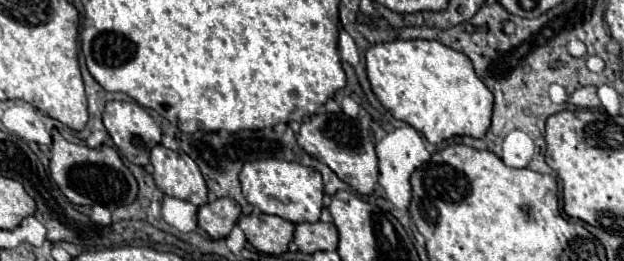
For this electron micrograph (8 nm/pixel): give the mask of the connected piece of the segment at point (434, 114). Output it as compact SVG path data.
M411 39L377 43L365 53L366 72L381 105L399 121L413 125L429 143L453 135L485 137L491 125L493 93L475 75L471 59L439 41Z

